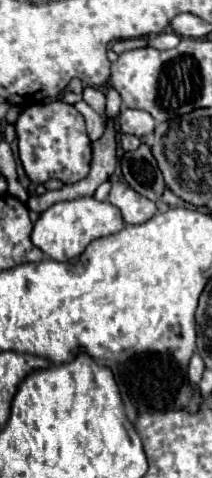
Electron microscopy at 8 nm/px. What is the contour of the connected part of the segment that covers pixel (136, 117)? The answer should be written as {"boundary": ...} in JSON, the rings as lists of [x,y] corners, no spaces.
{"boundary":[[[122,109],[120,113],[120,131],[136,137],[148,137],[154,133],[154,117],[140,109]]]}

